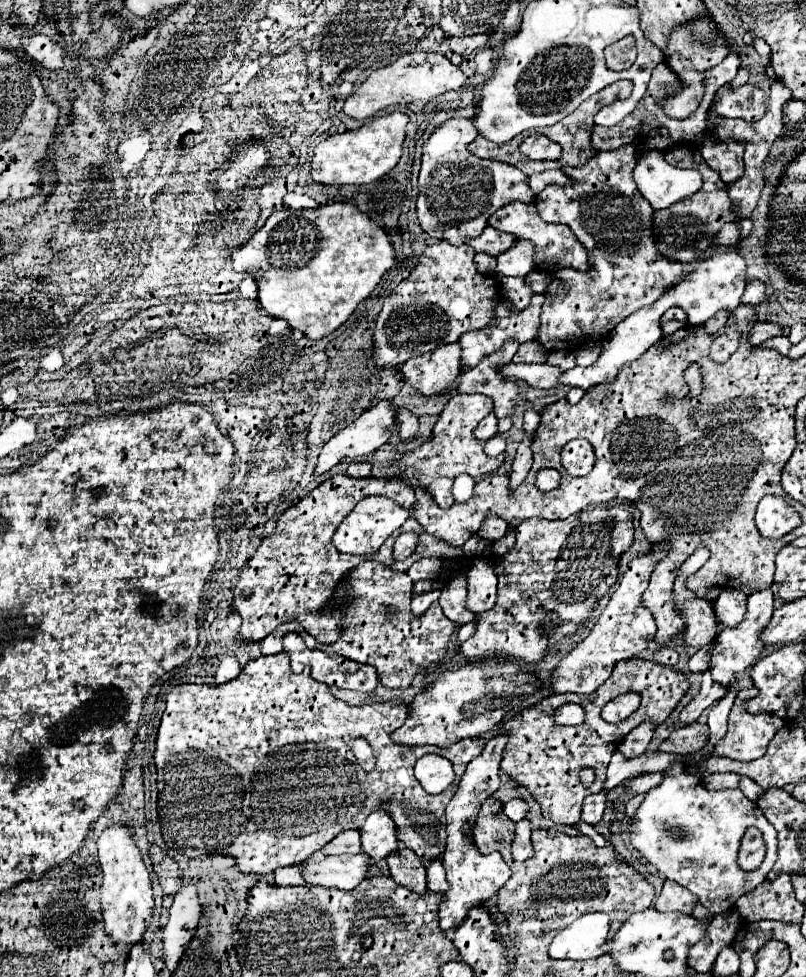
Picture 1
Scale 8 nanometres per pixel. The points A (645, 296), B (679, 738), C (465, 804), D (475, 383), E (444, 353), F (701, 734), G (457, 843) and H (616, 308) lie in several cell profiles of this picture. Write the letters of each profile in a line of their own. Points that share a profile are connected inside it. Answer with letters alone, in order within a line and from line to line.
A H
B F
C G
D
E

